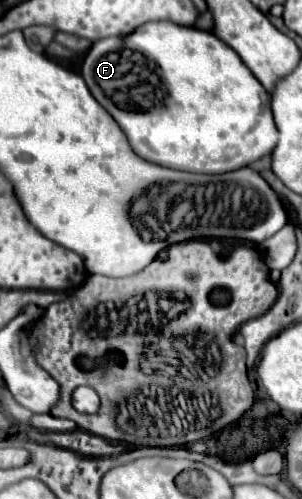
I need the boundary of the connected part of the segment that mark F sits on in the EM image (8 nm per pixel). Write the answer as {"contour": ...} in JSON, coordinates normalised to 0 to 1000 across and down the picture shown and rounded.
{"contour":[[[487,44],[487,48],[460,52],[427,72],[374,72],[374,76],[321,80],[301,92],[301,100],[275,124],[268,148],[275,148],[301,188],[315,192],[315,200],[387,240],[394,257],[414,265],[434,297],[440,297],[440,305],[507,329],[553,333],[573,341],[613,341],[613,345],[725,349],[725,345],[765,345],[778,337],[825,333],[831,325],[858,321],[864,313],[884,313],[917,289],[917,257],[911,257],[911,244],[897,232],[891,184],[844,160],[844,152],[831,152],[831,140],[811,128],[798,128],[798,120],[791,120],[791,112],[778,112],[772,96],[752,96],[752,88],[738,88],[705,64],[679,64],[679,60],[659,60],[639,52],[586,52],[573,44]]]}

